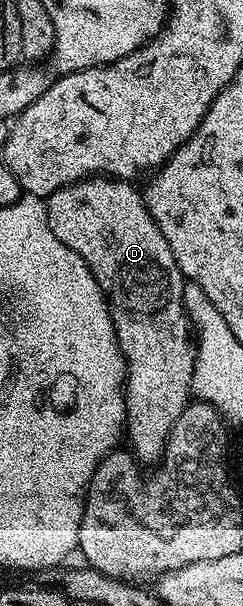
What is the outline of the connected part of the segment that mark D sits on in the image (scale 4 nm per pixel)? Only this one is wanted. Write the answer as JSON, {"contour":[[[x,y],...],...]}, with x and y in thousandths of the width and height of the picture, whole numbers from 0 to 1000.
{"contour":[[[383,290],[362,297],[337,297],[296,307],[263,307],[243,310],[222,320],[206,320],[185,342],[193,343],[193,363],[210,370],[210,383],[226,383],[226,389],[243,389],[243,396],[259,396],[259,403],[276,403],[276,409],[292,409],[309,416],[325,416],[325,422],[358,436],[358,442],[374,442],[374,449],[391,455],[391,462],[407,469],[407,475],[432,483],[432,493],[449,498],[449,513],[465,518],[465,540],[473,541],[473,554],[481,566],[498,576],[498,586],[514,591],[514,708],[527,734],[539,738],[539,748],[568,764],[642,766],[663,761],[667,749],[679,748],[679,734],[695,724],[704,706],[720,706],[720,693],[737,693],[737,686],[753,686],[761,672],[786,662],[786,645],[794,642],[794,592],[802,589],[802,571],[786,563],[786,533],[778,521],[761,515],[761,469],[765,457],[749,452],[737,436],[720,436],[720,422],[704,422],[704,406],[687,403],[687,396],[671,389],[671,383],[654,383],[654,376],[638,370],[638,363],[621,356],[613,347],[597,340],[597,330],[576,312],[543,314],[535,302],[514,297],[469,297],[428,290]]]}

